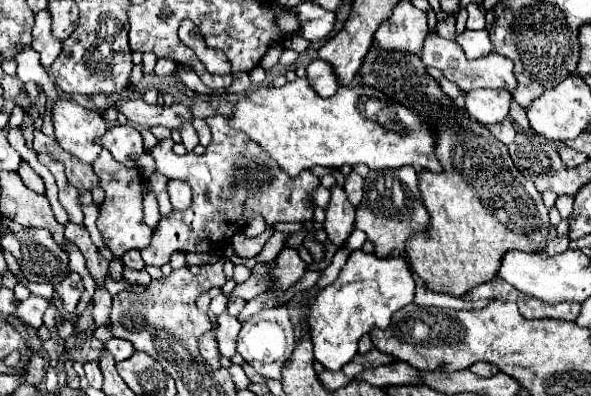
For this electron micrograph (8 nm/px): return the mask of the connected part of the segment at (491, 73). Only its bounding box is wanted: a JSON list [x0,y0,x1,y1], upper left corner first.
[421,35,517,91]

